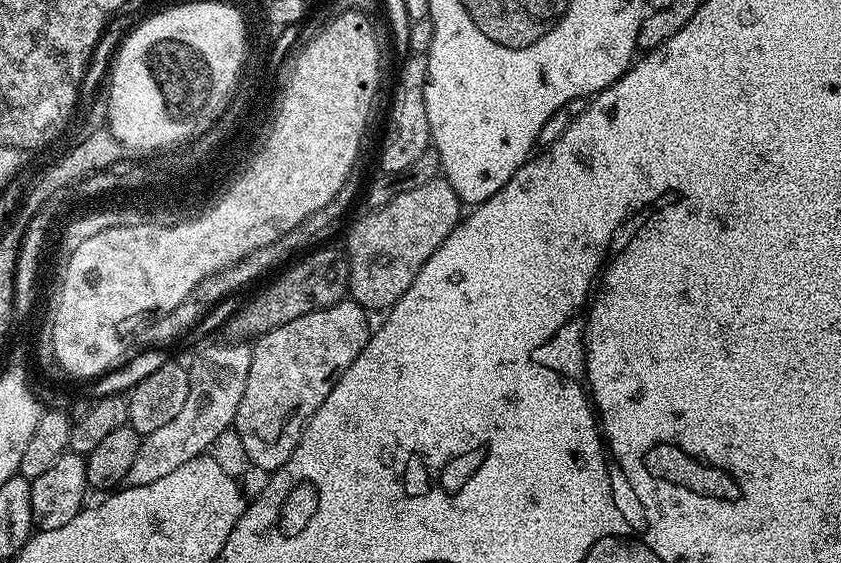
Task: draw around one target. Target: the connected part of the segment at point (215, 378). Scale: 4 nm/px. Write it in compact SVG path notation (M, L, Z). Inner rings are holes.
M232 342L236 344L212 344L188 368L190 378L190 394L186 394L186 402L182 411L166 426L154 430L154 434L143 437L138 446L138 454L130 465L127 483L131 486L146 486L165 474L171 474L190 462L190 458L198 458L209 451L208 448L224 431L231 429L236 422L238 402L242 402L242 390L246 390L246 374L250 374L250 358L252 344L248 342Z

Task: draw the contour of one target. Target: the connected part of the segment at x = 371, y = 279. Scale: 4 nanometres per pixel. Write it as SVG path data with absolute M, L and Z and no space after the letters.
M439 176L415 190L404 191L384 207L367 211L351 228L348 242L344 245L349 262L349 297L362 305L365 311L384 312L395 305L417 277L418 270L456 228L462 216L460 208L462 201L454 194L448 180Z

